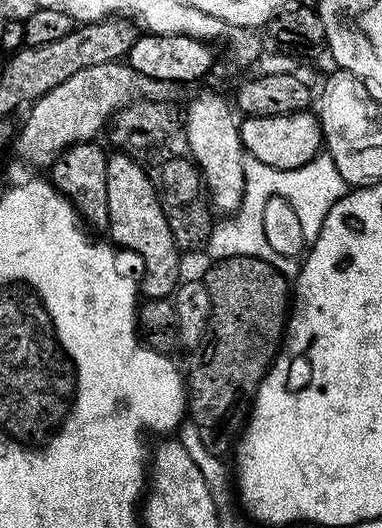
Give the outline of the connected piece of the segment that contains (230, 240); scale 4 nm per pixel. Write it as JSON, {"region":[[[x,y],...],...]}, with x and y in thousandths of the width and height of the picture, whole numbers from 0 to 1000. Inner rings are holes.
{"region":[[[840,290],[791,313],[777,324],[717,320],[707,313],[686,313],[686,305],[657,297],[639,303],[639,364],[623,396],[605,402],[602,411],[558,428],[545,445],[539,473],[547,492],[563,494],[613,487],[615,483],[670,483],[678,491],[702,491],[707,477],[696,464],[696,434],[686,430],[688,405],[707,373],[725,369],[749,379],[780,403],[780,419],[791,419],[791,441],[798,455],[814,456],[843,434],[843,419],[853,419],[853,403],[895,371],[906,367],[906,348],[885,313],[856,294]]]}

